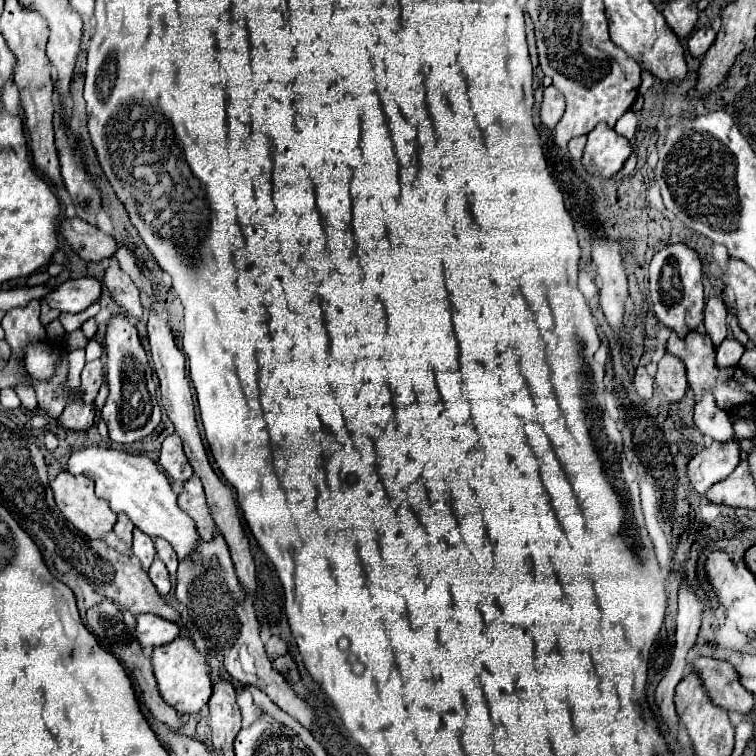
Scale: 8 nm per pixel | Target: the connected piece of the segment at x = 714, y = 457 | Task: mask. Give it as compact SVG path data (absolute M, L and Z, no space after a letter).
M715 441L709 449L703 449L689 461L687 475L691 487L697 493L705 493L713 483L725 479L733 471L733 467L737 467L737 461L741 461L739 441Z

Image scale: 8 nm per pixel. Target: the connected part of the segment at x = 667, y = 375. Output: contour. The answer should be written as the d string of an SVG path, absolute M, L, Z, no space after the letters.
M665 353L665 357L659 361L655 383L665 393L667 399L679 401L685 395L685 391L687 391L685 365L677 357Z

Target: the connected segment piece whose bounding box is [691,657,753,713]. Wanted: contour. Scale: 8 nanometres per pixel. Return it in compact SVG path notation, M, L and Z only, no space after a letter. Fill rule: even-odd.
M697 657L691 661L691 671L697 673L713 705L739 713L749 713L749 709L753 709L753 695L741 687L731 663Z

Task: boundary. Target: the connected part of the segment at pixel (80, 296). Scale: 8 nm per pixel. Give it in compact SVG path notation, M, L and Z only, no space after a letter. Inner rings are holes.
M81 277L81 279L69 279L61 283L55 291L51 291L45 297L45 301L53 309L79 313L85 311L99 297L101 297L101 281L97 281L95 277Z

